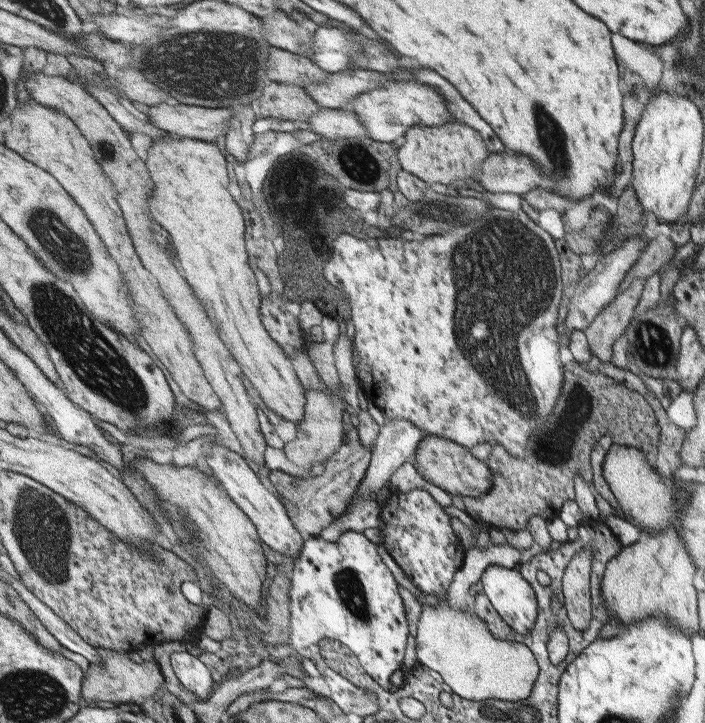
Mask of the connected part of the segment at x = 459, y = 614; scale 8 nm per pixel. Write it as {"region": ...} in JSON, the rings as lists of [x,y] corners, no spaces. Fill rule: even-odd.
{"region":[[[446,599],[438,600],[438,604],[436,604],[436,606],[421,605],[421,614],[416,625],[416,630],[415,656],[417,664],[426,666],[432,672],[433,676],[442,679],[444,686],[451,687],[451,690],[455,694],[458,694],[465,700],[485,700],[485,698],[495,698],[495,700],[521,702],[531,694],[532,688],[535,687],[536,678],[538,678],[539,675],[539,668],[538,663],[533,658],[530,649],[528,649],[523,643],[499,640],[499,638],[495,638],[494,634],[491,634],[490,630],[487,629],[486,624],[478,616],[475,616],[474,613],[469,612],[467,608],[462,608],[462,610],[455,610],[454,608],[448,606],[448,604],[446,603]]]}

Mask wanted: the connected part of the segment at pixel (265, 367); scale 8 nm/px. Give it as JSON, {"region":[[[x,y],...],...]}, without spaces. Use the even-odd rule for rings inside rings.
{"region":[[[168,135],[167,137],[158,138],[157,140],[153,139],[153,145],[148,150],[146,164],[147,168],[150,170],[151,176],[156,182],[155,193],[150,194],[150,198],[148,198],[152,208],[152,215],[155,221],[159,222],[161,226],[167,229],[175,248],[175,254],[177,254],[177,260],[179,260],[181,270],[183,270],[183,272],[181,272],[183,278],[185,278],[187,284],[190,285],[193,292],[197,295],[197,298],[201,301],[203,310],[211,318],[211,322],[215,324],[215,328],[218,328],[220,339],[227,344],[227,348],[231,349],[235,357],[235,362],[238,364],[241,372],[247,377],[247,380],[249,380],[249,384],[255,388],[265,406],[275,414],[281,416],[284,420],[289,420],[297,424],[304,417],[303,402],[306,402],[306,396],[303,396],[303,388],[301,388],[301,384],[299,384],[299,376],[297,372],[295,372],[291,360],[286,353],[281,352],[281,347],[277,346],[277,343],[266,331],[265,326],[261,326],[262,322],[259,322],[259,314],[261,313],[259,309],[259,290],[257,290],[257,284],[255,284],[255,276],[253,276],[251,268],[247,266],[247,252],[245,252],[245,240],[243,240],[243,230],[245,230],[245,228],[243,228],[243,218],[241,218],[241,212],[239,212],[239,208],[235,206],[231,194],[227,192],[229,180],[227,180],[227,172],[225,172],[225,158],[219,154],[219,150],[217,150],[217,146],[215,146],[215,142],[213,141],[195,140],[193,138]]]}

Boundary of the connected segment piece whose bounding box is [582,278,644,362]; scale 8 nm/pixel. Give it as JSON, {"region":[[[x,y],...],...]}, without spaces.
{"region":[[[632,278],[632,282],[623,287],[620,294],[616,294],[616,298],[611,303],[605,305],[600,312],[595,315],[595,318],[589,323],[589,326],[582,331],[586,336],[590,353],[596,356],[600,362],[610,362],[611,346],[626,331],[626,326],[633,315],[634,308],[637,306],[643,290],[643,280],[640,278]]]}

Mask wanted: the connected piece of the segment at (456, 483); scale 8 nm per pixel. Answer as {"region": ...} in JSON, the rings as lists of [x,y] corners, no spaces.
{"region":[[[433,434],[423,436],[418,442],[411,461],[421,478],[441,488],[450,496],[481,497],[491,491],[491,484],[495,484],[495,473],[490,471],[485,461],[473,456],[468,448],[442,436]]]}

